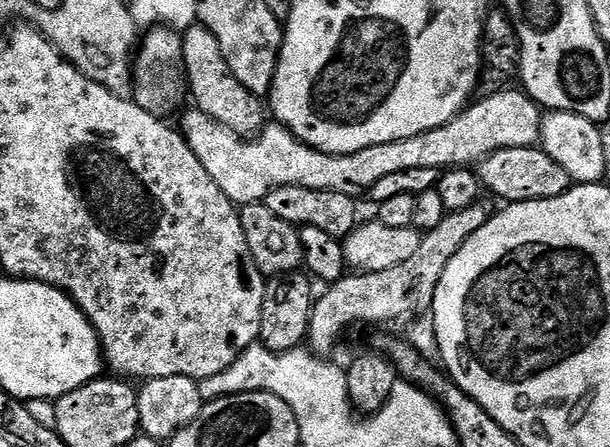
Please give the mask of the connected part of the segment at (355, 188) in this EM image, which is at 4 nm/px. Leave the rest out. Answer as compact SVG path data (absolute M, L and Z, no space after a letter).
M509 87L489 97L481 96L479 100L469 104L453 121L434 131L426 131L410 139L398 139L394 143L378 143L353 153L318 151L305 141L299 141L285 125L279 123L265 124L255 139L245 139L195 107L189 108L185 115L182 132L194 155L198 155L206 167L210 179L222 187L237 207L263 201L270 191L278 187L310 187L359 198L367 194L378 179L398 171L411 171L414 167L434 167L441 171L468 167L499 149L535 146L539 142L542 109L527 93Z

